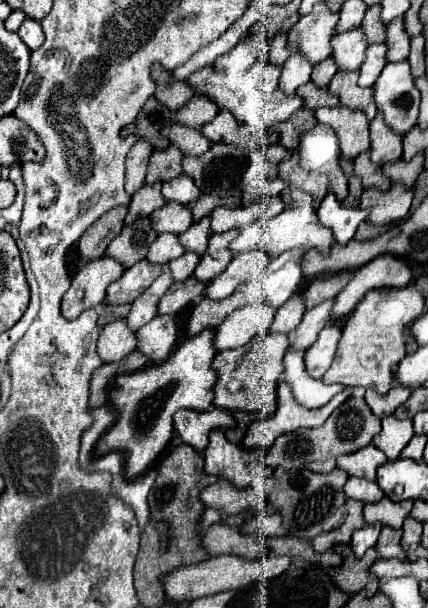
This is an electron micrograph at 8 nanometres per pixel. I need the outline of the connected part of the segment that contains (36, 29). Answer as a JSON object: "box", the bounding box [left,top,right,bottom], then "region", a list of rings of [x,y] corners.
{"box":[18,17,44,51],"region":[[[30,17],[24,19],[24,23],[22,23],[20,29],[18,29],[18,35],[20,35],[20,39],[26,43],[26,47],[28,47],[30,51],[38,49],[38,47],[44,43],[44,33],[42,33],[40,23],[34,21],[34,19],[30,19]]]}

